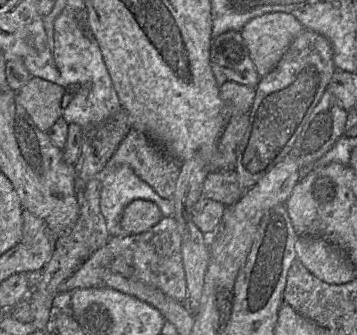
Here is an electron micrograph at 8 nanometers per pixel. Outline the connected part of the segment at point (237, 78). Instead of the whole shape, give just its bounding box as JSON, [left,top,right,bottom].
[210,31,261,88]

